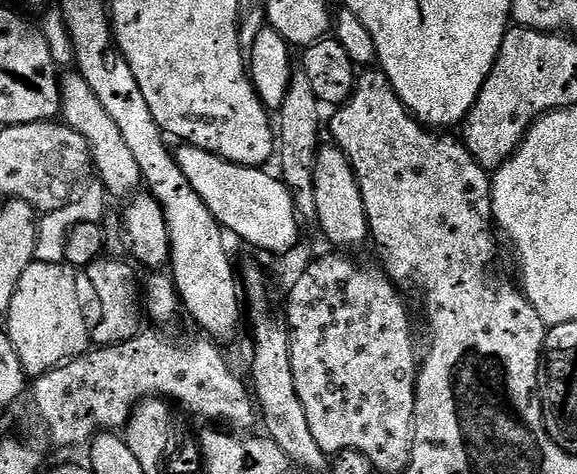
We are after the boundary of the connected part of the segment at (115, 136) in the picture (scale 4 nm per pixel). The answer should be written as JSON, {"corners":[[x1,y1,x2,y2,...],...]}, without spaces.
{"corners":[[79,72,63,75,62,78,62,118,72,129,88,141,88,145,94,151,94,166,100,169,100,178,104,181,104,186,116,198,127,199,135,195,141,189,142,179,138,163,134,161,134,156,130,148,122,141,122,132,114,125,114,120,110,120,110,115,106,113,106,108,102,108,102,103,98,96,94,96,94,91,90,84]]}

